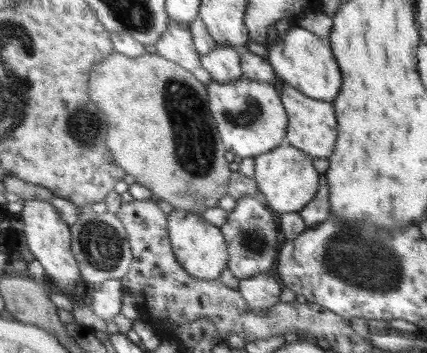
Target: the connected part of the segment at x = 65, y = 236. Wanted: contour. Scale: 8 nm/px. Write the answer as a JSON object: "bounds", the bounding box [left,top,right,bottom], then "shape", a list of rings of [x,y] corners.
{"bounds":[20,200,84,293],"shape":[[[26,200],[20,218],[24,223],[23,235],[27,239],[28,249],[36,261],[44,268],[49,280],[52,280],[63,293],[84,289],[82,273],[79,271],[78,261],[71,250],[71,230],[67,220],[62,218],[54,204],[44,200]]]}

